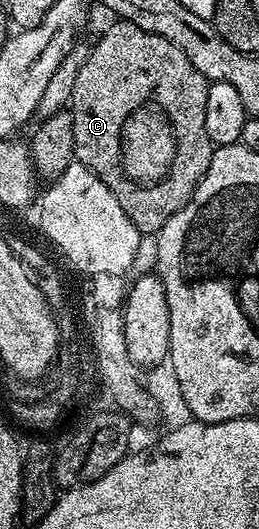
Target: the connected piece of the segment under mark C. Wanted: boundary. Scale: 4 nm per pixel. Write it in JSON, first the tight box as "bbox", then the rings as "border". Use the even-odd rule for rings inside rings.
{"bbox":[71,21,215,237],"border":[[[117,21],[113,24],[115,24],[114,27],[107,28],[102,33],[101,40],[94,47],[92,45],[86,57],[86,63],[79,69],[79,75],[75,80],[74,91],[83,91],[83,93],[73,93],[72,99],[81,99],[81,101],[71,101],[74,125],[73,158],[93,171],[109,187],[111,193],[118,199],[124,213],[137,226],[142,236],[153,237],[163,229],[163,225],[167,225],[167,221],[171,221],[171,217],[175,217],[175,213],[179,213],[193,200],[195,189],[203,181],[213,160],[215,148],[207,137],[207,93],[210,82],[203,77],[203,74],[199,73],[199,70],[195,69],[195,65],[191,65],[183,52],[180,52],[171,41],[155,36],[154,33],[144,32],[143,29],[139,29],[129,22]],[[121,67],[123,69],[129,69],[129,67],[145,69],[143,73],[155,73],[157,79],[161,73],[161,79],[163,79],[161,83],[165,83],[165,79],[167,79],[167,91],[159,91],[159,83],[151,91],[111,91],[115,71],[119,71]],[[141,95],[147,95],[147,97],[161,95],[161,111],[171,123],[171,153],[175,157],[171,177],[169,177],[169,183],[165,183],[165,187],[156,186],[153,191],[137,191],[136,186],[129,187],[129,183],[125,179],[121,179],[121,174],[118,172],[118,161],[115,158],[116,155],[145,155],[143,145],[139,147],[139,143],[137,143],[137,125],[135,125],[137,121],[135,119],[133,119],[133,129],[131,129],[135,133],[125,135],[125,139],[119,139],[119,117],[123,117],[119,113],[131,109],[133,99],[139,99]],[[119,99],[125,99],[129,105],[113,105],[111,103],[111,101],[119,101]]]}

